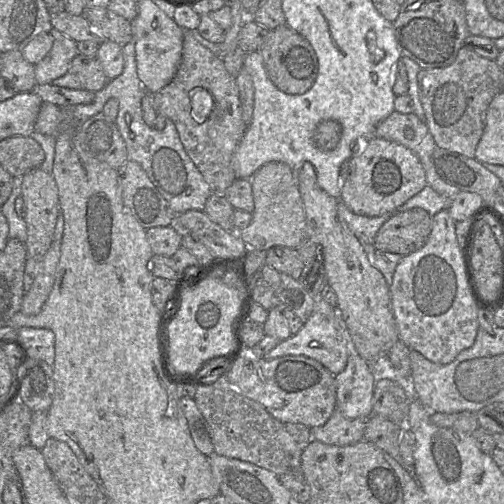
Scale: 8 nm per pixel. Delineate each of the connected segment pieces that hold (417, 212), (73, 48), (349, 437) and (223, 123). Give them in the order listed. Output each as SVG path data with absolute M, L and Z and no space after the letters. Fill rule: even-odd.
M422 208L393 213L375 235L376 249L407 256L421 249L432 229L432 217Z
M55 29L50 33L54 38L53 47L48 55L35 65L35 78L39 85L50 84L67 74L73 59L79 54L77 42Z
M335 409L324 425L310 428L311 437L328 445L352 445L363 440L366 420L363 418L346 418Z
M184 31L182 57L177 72L168 85L153 95L153 102L157 115L161 114L175 124L186 153L202 174L211 192L224 194L236 180L231 160L247 125L242 118L236 79L226 71L222 57L201 45L191 31ZM196 88L208 90L213 97L212 111L203 123L198 123L192 115L192 91Z

